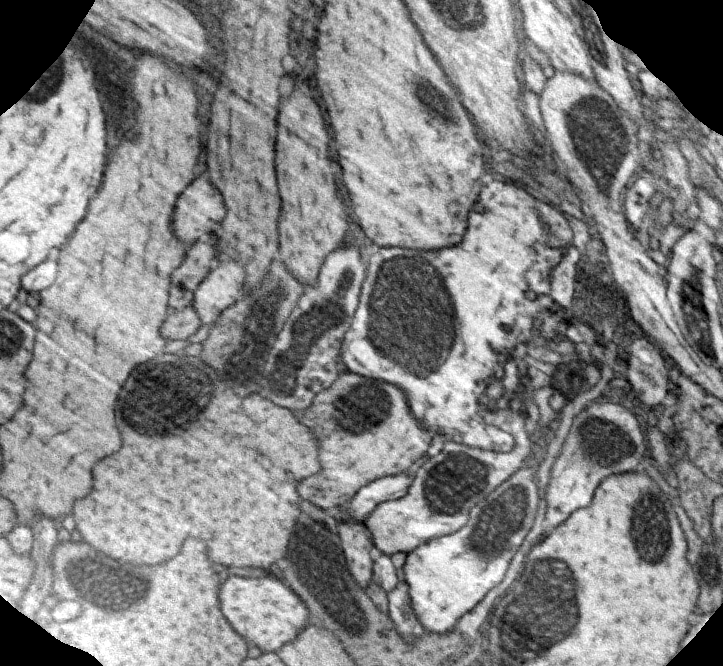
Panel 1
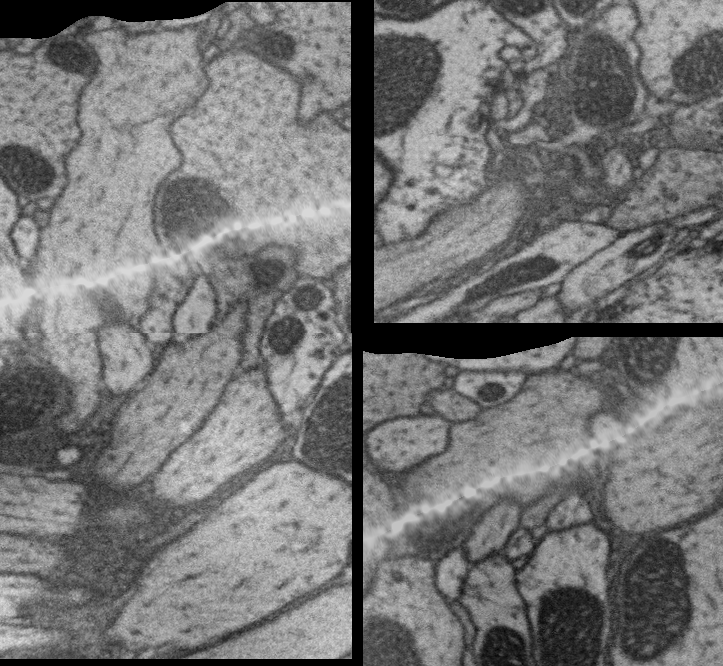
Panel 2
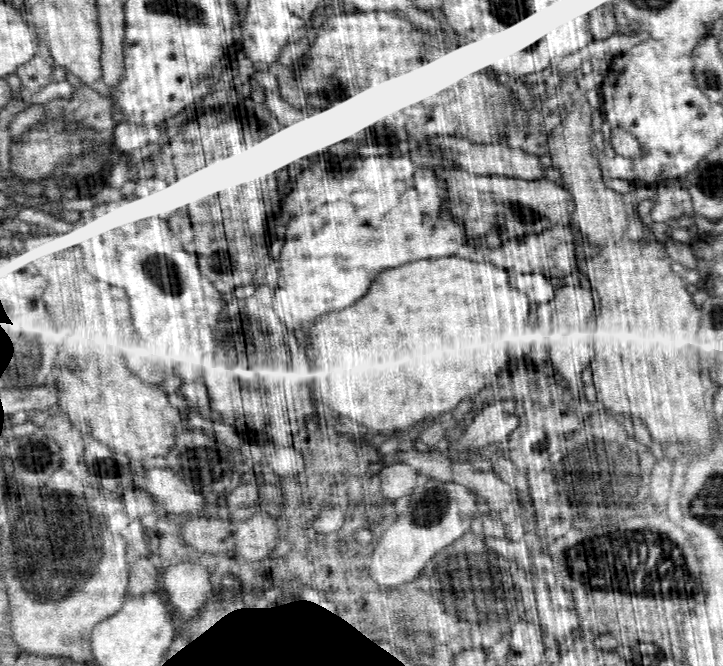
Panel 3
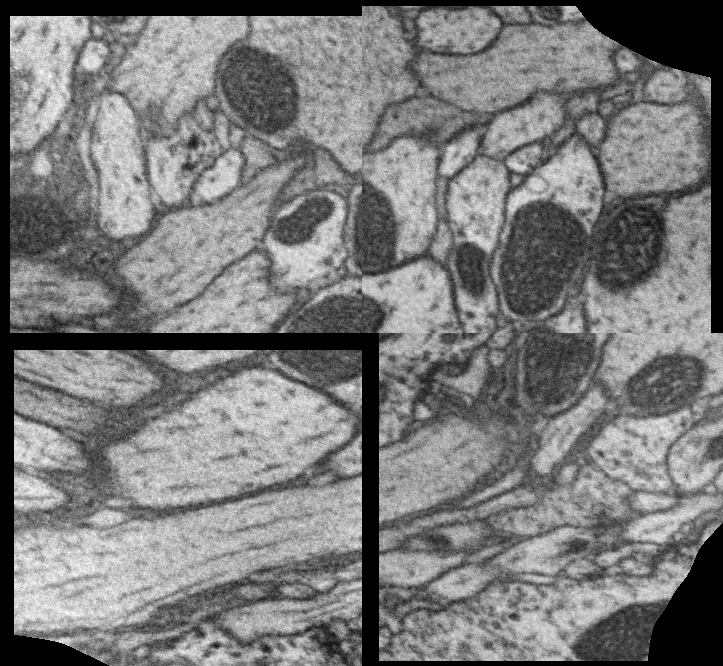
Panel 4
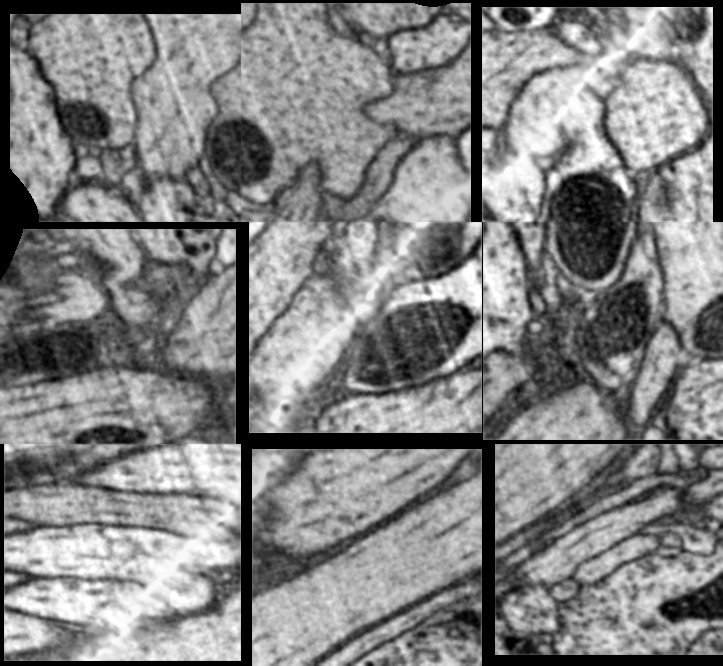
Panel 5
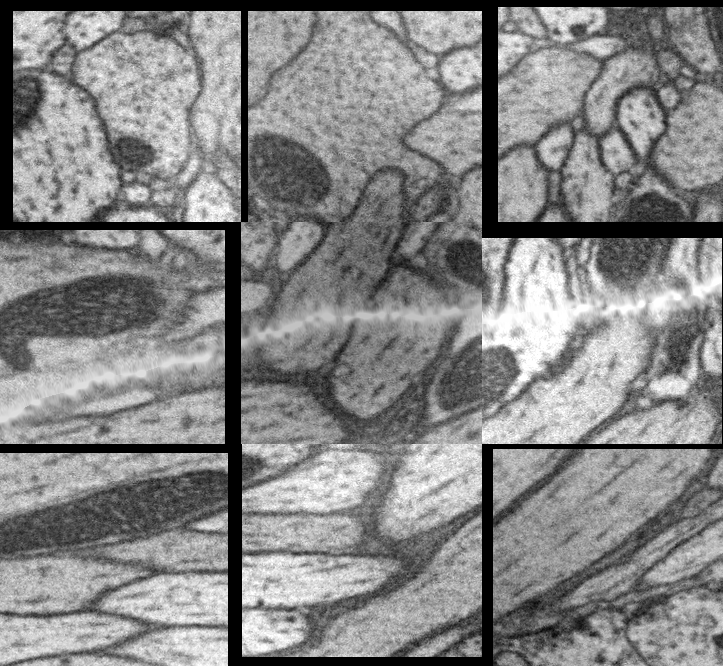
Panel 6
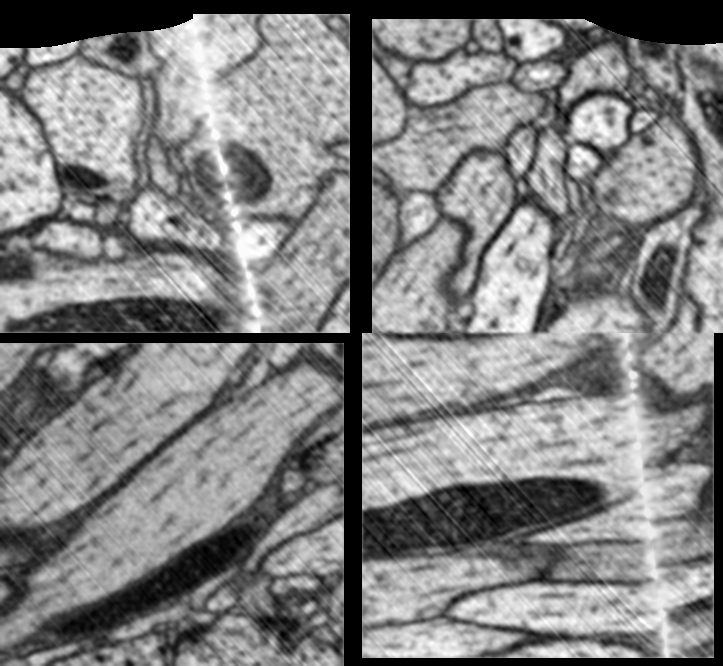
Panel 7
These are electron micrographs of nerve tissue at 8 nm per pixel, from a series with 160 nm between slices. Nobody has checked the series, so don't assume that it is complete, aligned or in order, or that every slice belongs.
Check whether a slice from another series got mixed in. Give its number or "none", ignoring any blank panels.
3

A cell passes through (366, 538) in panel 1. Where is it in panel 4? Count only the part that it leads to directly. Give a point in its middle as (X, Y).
(514, 128)

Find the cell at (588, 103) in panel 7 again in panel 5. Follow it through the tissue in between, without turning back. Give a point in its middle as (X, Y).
(591, 222)

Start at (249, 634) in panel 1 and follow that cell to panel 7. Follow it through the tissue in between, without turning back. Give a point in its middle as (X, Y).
(430, 84)

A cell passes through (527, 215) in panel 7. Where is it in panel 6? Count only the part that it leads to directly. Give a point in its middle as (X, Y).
(491, 367)

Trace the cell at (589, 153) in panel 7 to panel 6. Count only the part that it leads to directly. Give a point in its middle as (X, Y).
(613, 151)

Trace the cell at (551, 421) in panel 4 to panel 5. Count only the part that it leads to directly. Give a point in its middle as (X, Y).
(657, 367)

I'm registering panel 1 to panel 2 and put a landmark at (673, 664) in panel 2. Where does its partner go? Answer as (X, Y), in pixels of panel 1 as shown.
(580, 588)

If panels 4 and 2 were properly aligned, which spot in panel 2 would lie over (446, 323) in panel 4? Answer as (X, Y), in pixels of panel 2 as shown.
(507, 34)

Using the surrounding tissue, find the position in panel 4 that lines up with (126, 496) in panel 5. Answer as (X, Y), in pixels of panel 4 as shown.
(55, 392)

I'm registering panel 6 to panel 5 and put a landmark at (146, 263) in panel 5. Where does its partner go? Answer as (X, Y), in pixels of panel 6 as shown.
(184, 297)

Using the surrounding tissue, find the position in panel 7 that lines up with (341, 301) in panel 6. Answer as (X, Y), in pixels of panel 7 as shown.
(288, 322)

